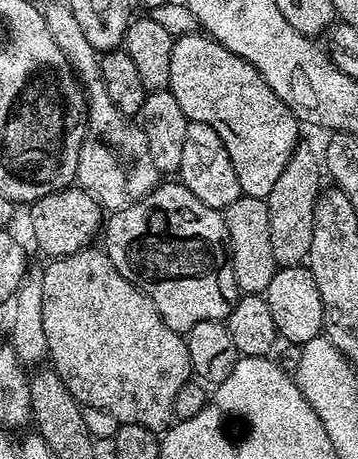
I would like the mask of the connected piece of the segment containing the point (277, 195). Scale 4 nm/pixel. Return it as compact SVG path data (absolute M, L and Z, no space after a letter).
M306 143L295 146L285 171L277 178L273 191L265 199L269 207L269 239L273 246L273 259L276 266L303 265L310 258L313 243L313 219L321 186L325 181L325 169L321 157L314 153Z

